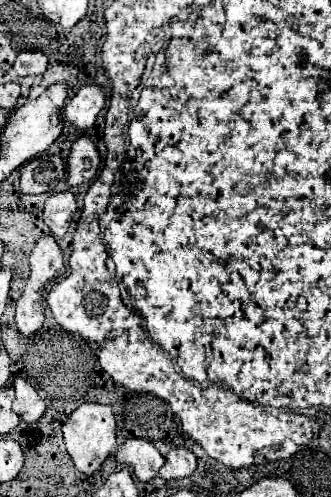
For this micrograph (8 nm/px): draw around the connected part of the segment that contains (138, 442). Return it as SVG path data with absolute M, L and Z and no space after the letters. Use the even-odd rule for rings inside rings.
M134 437L116 449L116 461L128 465L140 481L150 481L164 465L164 456L150 441Z

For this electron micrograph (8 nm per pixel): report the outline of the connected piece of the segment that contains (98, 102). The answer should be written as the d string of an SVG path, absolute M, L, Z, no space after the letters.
M84 85L80 91L66 103L64 119L70 121L80 131L86 131L94 125L98 113L106 101L106 91L98 85Z

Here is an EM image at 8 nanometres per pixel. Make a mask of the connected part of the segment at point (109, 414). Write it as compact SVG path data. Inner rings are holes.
M82 403L62 423L62 433L64 433L66 449L68 449L74 465L76 465L76 469L82 471L82 473L92 475L94 471L100 469L104 459L116 447L116 419L114 419L114 411L112 411L110 405Z

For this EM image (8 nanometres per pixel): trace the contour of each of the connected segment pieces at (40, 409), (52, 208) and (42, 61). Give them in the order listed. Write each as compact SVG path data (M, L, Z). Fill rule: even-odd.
M16 377L14 379L14 389L16 389L14 411L26 423L38 421L42 417L42 413L46 411L46 405L40 399L40 395L36 393L36 389L30 383L26 383L26 379L22 379L22 377Z
M72 191L54 193L46 199L44 223L50 227L50 233L60 239L68 231L76 211L78 211L78 203L76 203L76 197Z
M22 51L18 57L16 57L16 63L14 63L14 73L20 75L20 77L26 77L26 75L42 75L48 67L48 57L40 51Z

